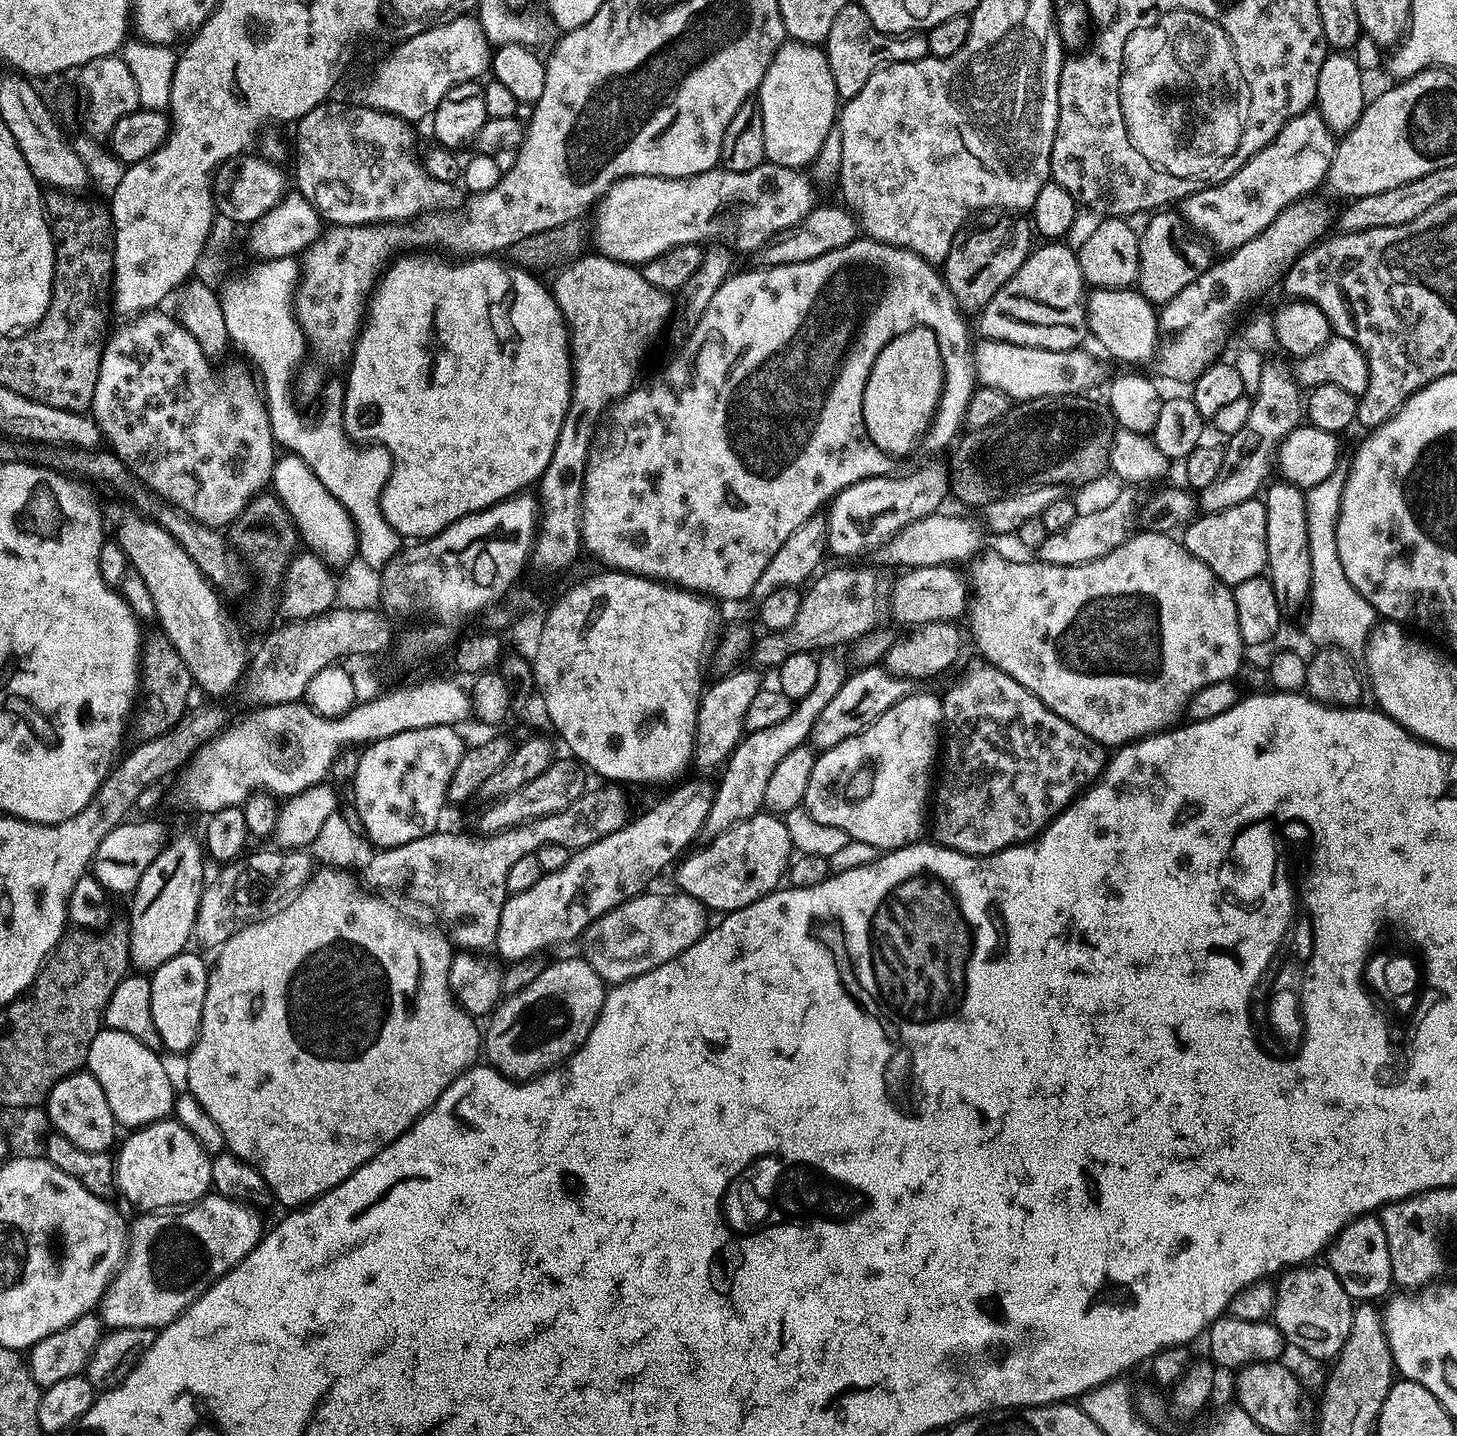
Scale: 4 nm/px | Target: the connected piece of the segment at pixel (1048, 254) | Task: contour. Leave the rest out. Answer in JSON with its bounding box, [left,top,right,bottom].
[980,242,1089,350]

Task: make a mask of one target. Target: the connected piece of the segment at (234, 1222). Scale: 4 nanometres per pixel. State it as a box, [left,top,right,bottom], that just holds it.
[98,1194,262,1330]

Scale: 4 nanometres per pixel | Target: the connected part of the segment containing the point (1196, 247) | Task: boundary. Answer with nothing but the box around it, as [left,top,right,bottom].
[1136,210,1210,306]

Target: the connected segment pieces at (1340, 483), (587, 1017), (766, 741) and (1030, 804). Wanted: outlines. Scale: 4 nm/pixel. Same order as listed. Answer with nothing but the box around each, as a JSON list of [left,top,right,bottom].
[[1304,459,1378,658],[482,958,606,1082],[717,661,846,829],[930,662,1110,856]]

